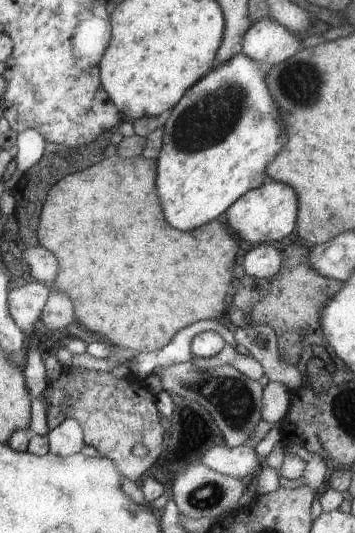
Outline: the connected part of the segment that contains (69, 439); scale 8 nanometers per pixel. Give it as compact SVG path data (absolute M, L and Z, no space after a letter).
M66 419L48 433L49 453L61 457L80 453L85 446L81 424L74 419Z

